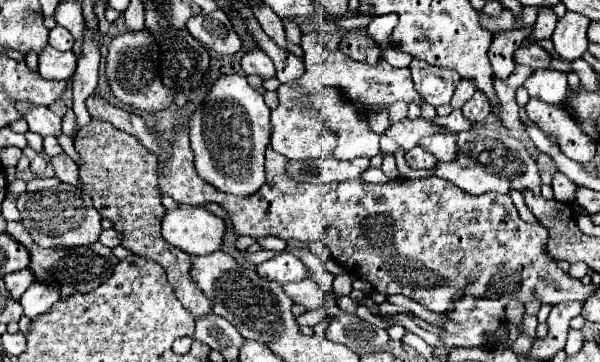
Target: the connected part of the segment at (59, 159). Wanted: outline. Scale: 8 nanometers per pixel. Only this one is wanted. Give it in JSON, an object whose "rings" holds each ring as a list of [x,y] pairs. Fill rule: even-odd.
{"rings":[[[59,154],[51,158],[51,164],[55,168],[55,176],[61,182],[69,182],[73,186],[79,186],[79,176],[77,176],[77,164],[71,160],[67,154]]]}

